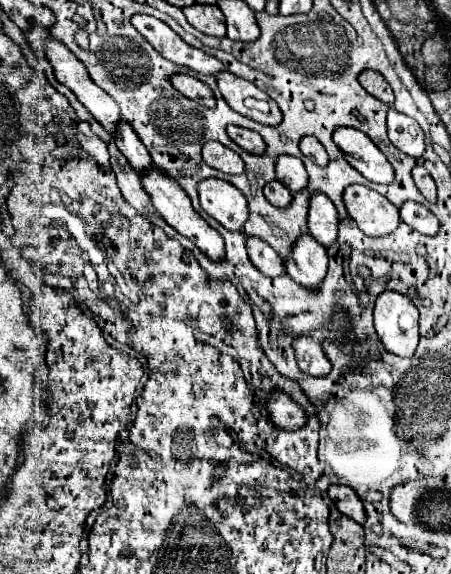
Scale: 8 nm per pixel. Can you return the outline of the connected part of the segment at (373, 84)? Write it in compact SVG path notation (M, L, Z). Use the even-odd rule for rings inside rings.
M364 70L360 76L358 76L358 82L362 84L362 88L372 94L374 98L386 102L388 106L392 106L394 102L394 94L392 94L392 88L388 86L388 82L384 80L384 76L380 72L374 72L374 70Z

